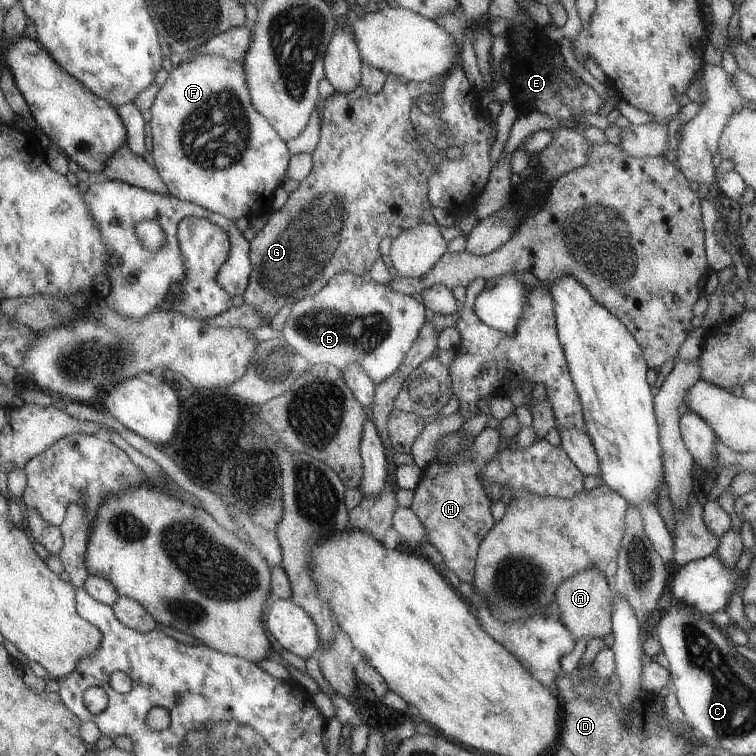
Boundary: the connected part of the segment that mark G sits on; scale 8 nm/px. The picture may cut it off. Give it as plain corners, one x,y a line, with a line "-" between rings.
387,74
379,93
370,94
360,84
352,93
335,92
318,102
321,127
319,141
311,154
312,172
299,182
282,208
271,212
266,225
249,242
253,270
243,297
268,322
286,304
294,304
324,289
338,273
350,271
362,276
365,269
368,272
381,258
378,248
382,238
396,238
406,229
422,224
425,208
432,208
429,201
431,175
445,158
463,157
459,151
450,149
444,154
423,153
416,140
413,108
422,94
431,93
436,99
438,79
416,82

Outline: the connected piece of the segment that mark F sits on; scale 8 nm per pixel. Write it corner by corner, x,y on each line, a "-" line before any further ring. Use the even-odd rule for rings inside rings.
196,53
187,61
175,63
150,112
152,158
170,195
234,222
244,216
252,220
252,216
260,215
262,210
266,210
267,214
270,212
268,208
288,168
290,152
286,148
286,140
254,108
244,64
210,53

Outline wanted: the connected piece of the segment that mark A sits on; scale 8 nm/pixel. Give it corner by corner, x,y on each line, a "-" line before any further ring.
586,569
561,583
556,594
555,607
563,625
577,640
584,638
588,642
592,638
602,638
609,641
613,632
613,610
615,592
611,582
598,569

